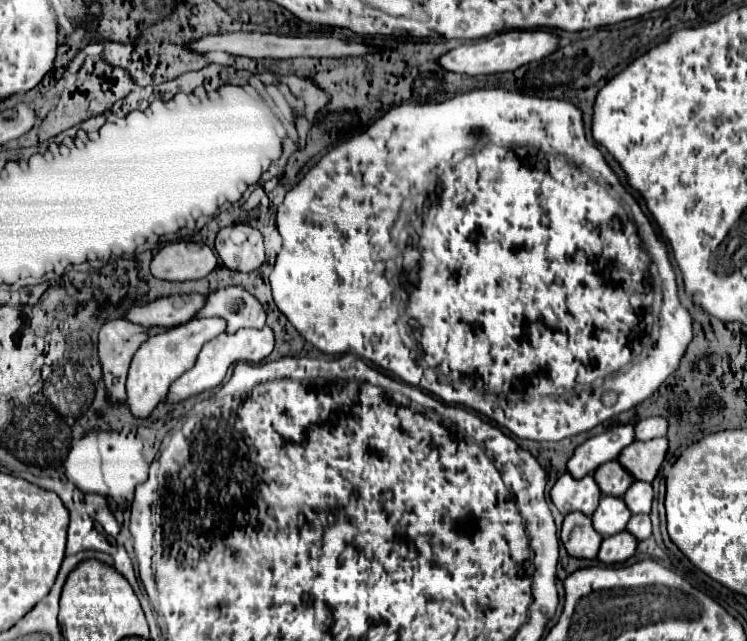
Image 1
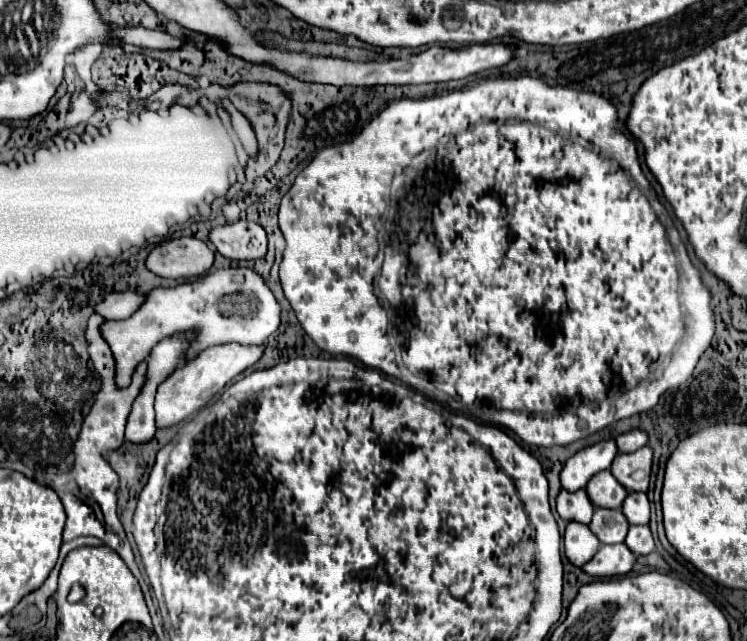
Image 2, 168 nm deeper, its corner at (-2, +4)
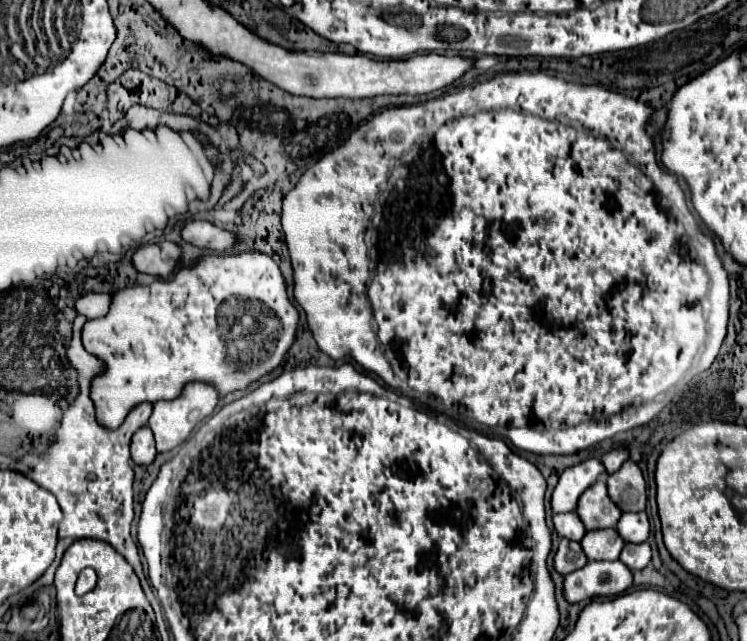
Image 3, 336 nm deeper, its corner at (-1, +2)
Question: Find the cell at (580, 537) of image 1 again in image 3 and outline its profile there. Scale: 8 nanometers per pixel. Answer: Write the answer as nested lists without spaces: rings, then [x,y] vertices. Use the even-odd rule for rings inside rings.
[[[561,539],[557,555],[555,555],[555,569],[561,575],[569,575],[571,571],[575,571],[579,567],[585,567],[585,565],[587,565],[587,555],[583,553],[581,543]]]

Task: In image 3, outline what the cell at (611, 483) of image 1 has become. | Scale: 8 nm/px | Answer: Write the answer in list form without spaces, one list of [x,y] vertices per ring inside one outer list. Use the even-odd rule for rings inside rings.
[[[599,479],[579,497],[575,511],[579,513],[587,531],[615,527],[621,517],[621,509],[615,505],[615,501],[607,493],[605,479]]]

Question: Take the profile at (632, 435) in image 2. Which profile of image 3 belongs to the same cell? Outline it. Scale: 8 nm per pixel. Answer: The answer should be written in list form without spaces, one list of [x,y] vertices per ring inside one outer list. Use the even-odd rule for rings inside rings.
[[[625,447],[611,449],[611,451],[607,451],[607,453],[601,457],[607,473],[615,473],[615,471],[621,467],[621,463],[627,461],[627,459],[629,459],[629,451],[627,451]]]

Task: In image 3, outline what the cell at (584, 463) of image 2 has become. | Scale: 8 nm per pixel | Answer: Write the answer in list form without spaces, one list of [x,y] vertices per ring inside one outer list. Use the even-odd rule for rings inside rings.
[[[589,457],[573,467],[567,467],[559,475],[559,483],[551,497],[553,513],[573,511],[577,507],[577,499],[581,497],[581,493],[605,475],[607,475],[607,471],[605,471],[601,459],[597,459],[597,457]]]

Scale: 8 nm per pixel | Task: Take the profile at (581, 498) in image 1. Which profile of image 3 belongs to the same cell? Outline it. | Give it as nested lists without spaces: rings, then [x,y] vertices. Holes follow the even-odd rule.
[[[575,511],[555,513],[553,515],[553,525],[555,525],[557,533],[561,537],[567,537],[567,539],[581,541],[581,537],[585,535],[585,525],[583,525],[583,521],[579,519],[579,515]]]

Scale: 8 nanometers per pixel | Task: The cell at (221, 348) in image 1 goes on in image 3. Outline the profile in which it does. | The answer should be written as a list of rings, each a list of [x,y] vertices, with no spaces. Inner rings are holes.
[[[191,381],[191,383],[187,383],[183,387],[183,391],[175,399],[171,399],[171,401],[157,401],[153,405],[153,413],[149,417],[149,427],[151,427],[153,435],[155,435],[157,451],[171,451],[173,447],[181,445],[189,437],[193,427],[213,413],[215,405],[219,403],[219,397],[221,397],[219,391],[211,383]]]

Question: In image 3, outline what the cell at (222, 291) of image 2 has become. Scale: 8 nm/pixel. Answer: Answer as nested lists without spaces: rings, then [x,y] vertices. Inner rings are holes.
[[[259,251],[211,255],[191,269],[181,269],[171,279],[155,279],[151,285],[115,291],[107,317],[87,321],[81,333],[85,349],[107,365],[107,371],[95,377],[91,385],[97,421],[105,427],[119,427],[137,403],[175,399],[189,381],[213,383],[221,395],[245,389],[251,381],[279,367],[293,343],[297,321],[299,313],[287,299],[277,263]]]

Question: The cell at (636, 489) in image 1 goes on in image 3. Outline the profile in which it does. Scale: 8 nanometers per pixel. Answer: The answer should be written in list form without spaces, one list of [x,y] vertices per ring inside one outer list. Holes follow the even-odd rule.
[[[645,511],[623,513],[619,523],[617,523],[617,531],[627,543],[641,543],[641,541],[645,541],[647,535],[649,535],[649,519],[647,519]]]

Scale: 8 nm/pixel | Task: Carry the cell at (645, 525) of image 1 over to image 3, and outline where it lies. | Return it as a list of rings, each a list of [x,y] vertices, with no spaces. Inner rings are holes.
[[[625,543],[619,559],[629,565],[629,569],[643,569],[651,563],[651,547],[649,543]]]

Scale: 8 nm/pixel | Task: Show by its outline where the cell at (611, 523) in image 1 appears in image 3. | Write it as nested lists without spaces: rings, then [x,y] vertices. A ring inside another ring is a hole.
[[[613,527],[585,533],[581,543],[589,561],[615,561],[619,559],[619,553],[625,545],[623,537],[619,537],[617,529]]]

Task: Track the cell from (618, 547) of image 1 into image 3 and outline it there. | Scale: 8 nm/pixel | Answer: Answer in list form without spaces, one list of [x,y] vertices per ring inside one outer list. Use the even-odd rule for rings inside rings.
[[[619,559],[589,561],[583,569],[577,569],[565,577],[565,597],[571,603],[579,603],[595,595],[613,597],[629,589],[631,583],[631,569],[623,565]]]

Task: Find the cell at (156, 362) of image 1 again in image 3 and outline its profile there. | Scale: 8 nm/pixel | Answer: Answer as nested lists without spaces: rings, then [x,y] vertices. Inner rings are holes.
[[[145,425],[145,427],[137,429],[131,439],[131,459],[139,465],[151,465],[155,455],[157,455],[155,439],[153,439],[151,429]]]

